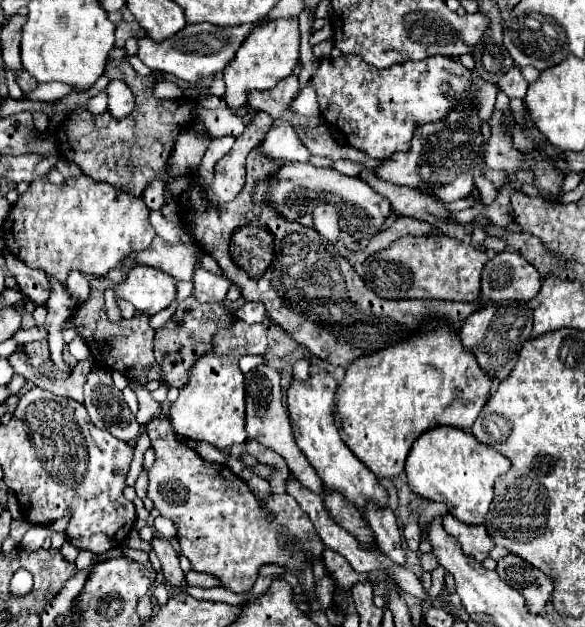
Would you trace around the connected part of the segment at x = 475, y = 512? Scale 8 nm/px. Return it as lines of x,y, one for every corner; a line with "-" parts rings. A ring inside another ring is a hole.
441,427
417,439
417,445
413,445
407,457
405,473
413,495
443,503
447,511
463,523
481,525
493,501
493,483
499,475
507,473
509,467
507,457
487,449
487,445
481,445
471,433

